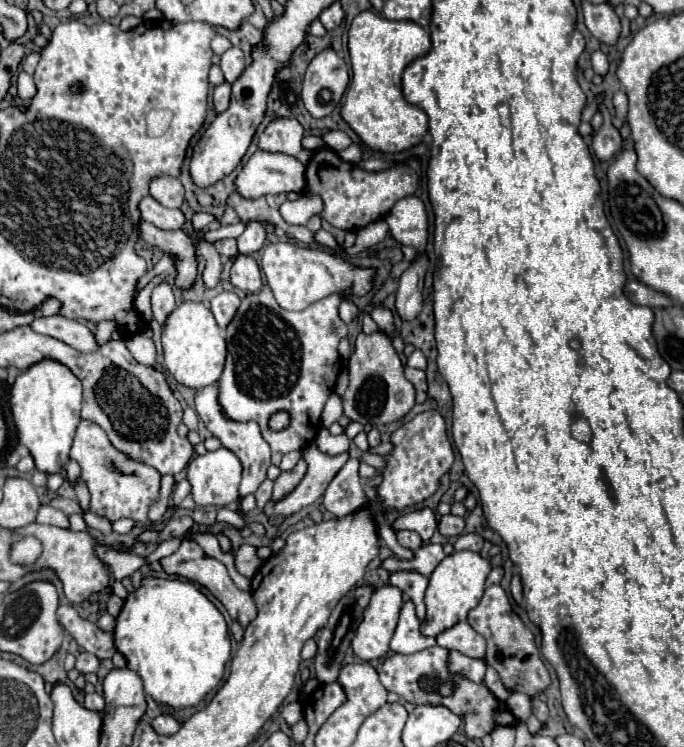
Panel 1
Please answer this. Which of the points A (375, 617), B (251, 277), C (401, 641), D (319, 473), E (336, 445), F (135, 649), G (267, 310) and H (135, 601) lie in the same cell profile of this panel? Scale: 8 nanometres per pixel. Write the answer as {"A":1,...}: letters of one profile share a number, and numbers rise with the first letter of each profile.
{"A":1,"B":2,"C":3,"D":4,"E":5,"F":6,"G":7,"H":6}

